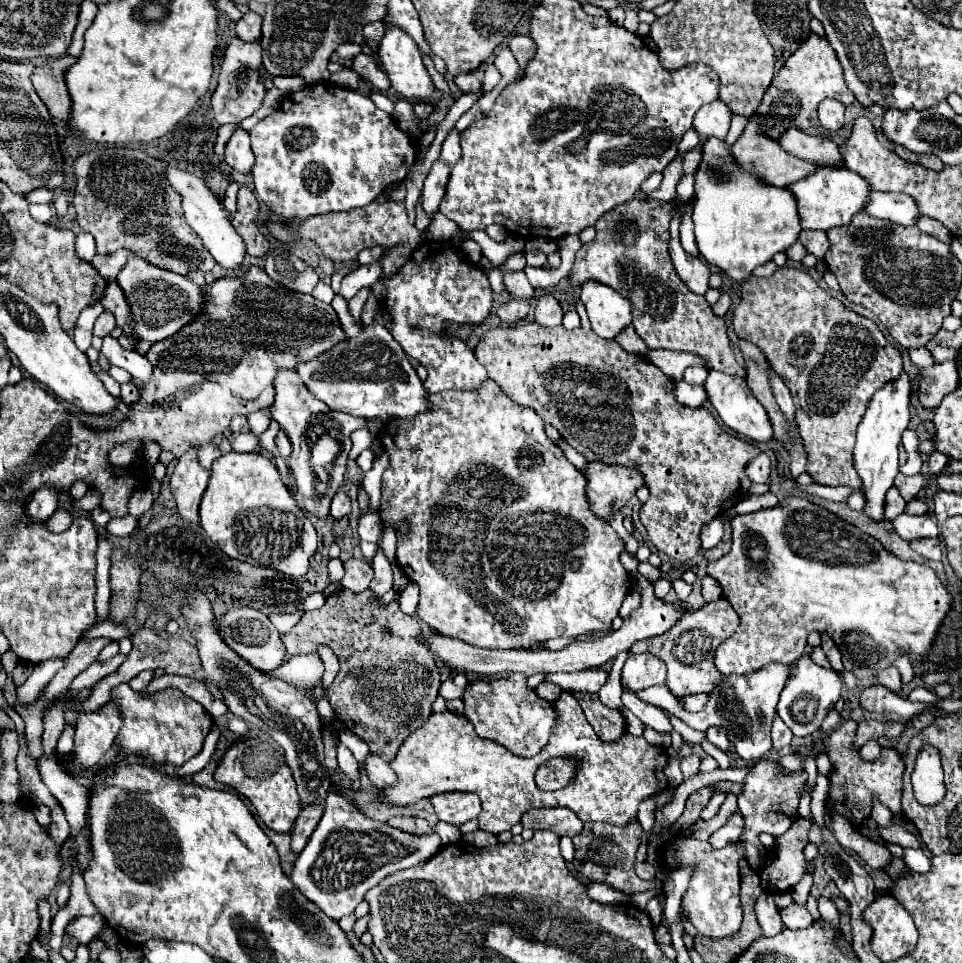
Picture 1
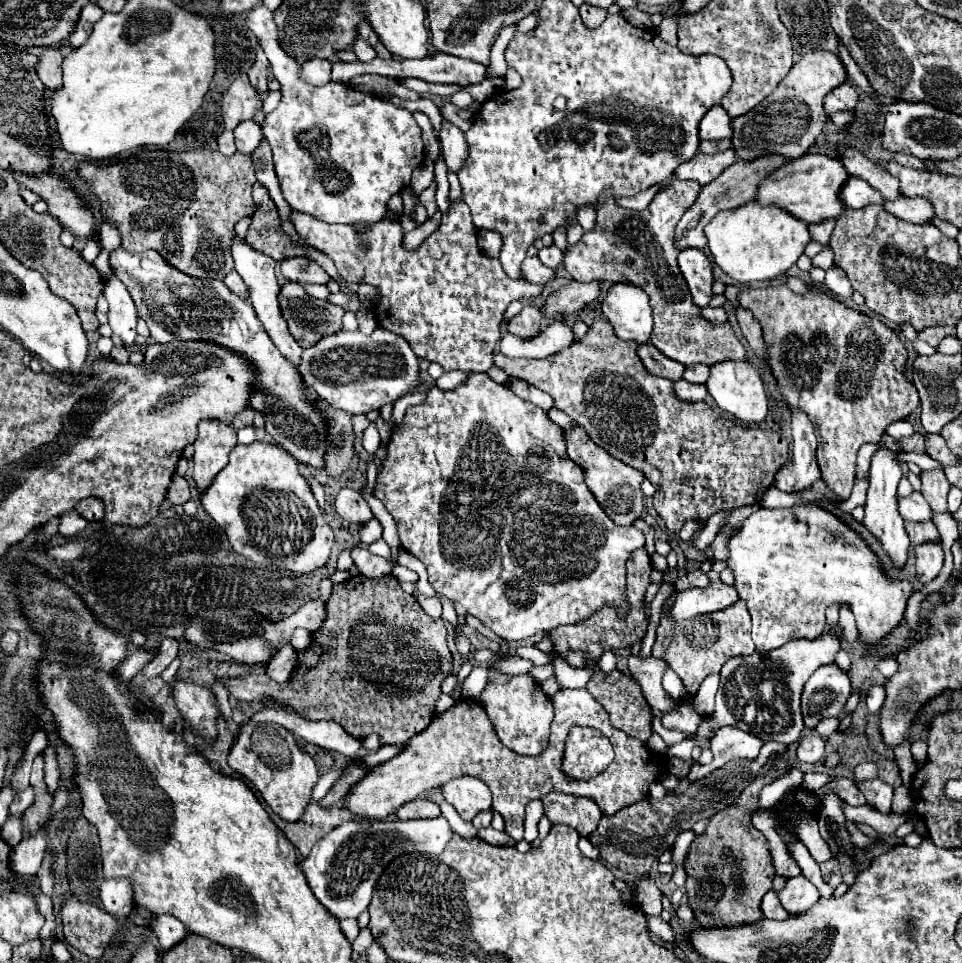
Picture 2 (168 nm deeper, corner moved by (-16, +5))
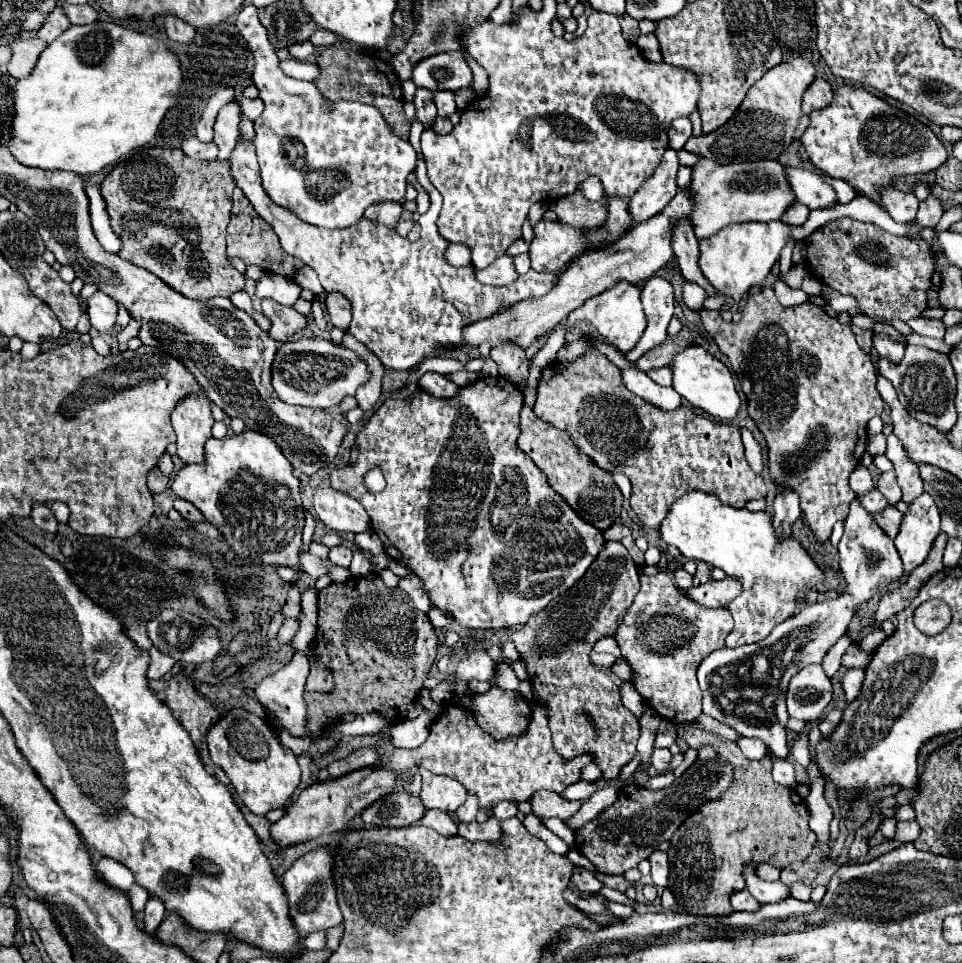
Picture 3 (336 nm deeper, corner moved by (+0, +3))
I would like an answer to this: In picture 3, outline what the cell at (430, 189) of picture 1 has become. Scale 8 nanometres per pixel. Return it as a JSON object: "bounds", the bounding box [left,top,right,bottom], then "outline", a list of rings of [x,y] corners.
{"bounds":[414,88,436,128],"outline":[[[418,88],[414,96],[414,106],[416,106],[416,118],[424,124],[424,128],[432,128],[436,118],[436,104],[432,100],[432,90]]]}

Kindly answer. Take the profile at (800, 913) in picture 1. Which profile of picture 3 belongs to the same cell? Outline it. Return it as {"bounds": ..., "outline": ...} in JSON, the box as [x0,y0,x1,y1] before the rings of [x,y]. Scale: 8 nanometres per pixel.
{"bounds":[746,866,790,904],"outline":[[[748,866],[746,872],[746,890],[760,902],[760,904],[774,904],[790,898],[790,888],[782,882],[764,882],[756,876],[754,868]]]}

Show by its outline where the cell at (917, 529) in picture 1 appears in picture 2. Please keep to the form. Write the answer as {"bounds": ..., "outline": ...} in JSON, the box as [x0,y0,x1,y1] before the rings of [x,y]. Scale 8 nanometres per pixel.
{"bounds":[898,492,932,522],"outline":[[[912,492],[910,496],[898,496],[898,512],[908,522],[932,520],[932,510],[920,492]]]}

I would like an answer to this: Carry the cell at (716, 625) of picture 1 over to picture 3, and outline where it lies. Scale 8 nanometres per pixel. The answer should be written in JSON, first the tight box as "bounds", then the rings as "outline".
{"bounds":[614,572,732,722],"outline":[[[658,572],[656,576],[640,574],[640,586],[642,588],[634,598],[632,608],[624,616],[624,622],[620,624],[620,630],[616,630],[614,638],[622,650],[622,656],[638,674],[634,688],[648,700],[652,710],[666,720],[678,720],[682,716],[682,722],[694,722],[702,714],[702,690],[696,680],[696,668],[710,652],[724,648],[724,640],[732,630],[732,616],[726,608],[712,610],[696,606],[696,602],[686,598],[682,590],[676,588],[672,576],[666,572]]]}

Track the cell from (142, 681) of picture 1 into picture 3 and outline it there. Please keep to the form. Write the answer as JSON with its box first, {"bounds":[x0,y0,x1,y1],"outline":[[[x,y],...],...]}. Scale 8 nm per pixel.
{"bounds":[148,648,176,680],"outline":[[[150,648],[150,668],[148,668],[148,678],[150,680],[158,680],[162,678],[166,672],[172,670],[172,666],[176,664],[176,660],[172,656],[162,654],[158,648]]]}

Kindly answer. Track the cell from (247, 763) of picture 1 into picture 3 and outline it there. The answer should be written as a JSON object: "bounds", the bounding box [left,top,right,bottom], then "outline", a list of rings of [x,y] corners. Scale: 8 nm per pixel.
{"bounds":[206,710,300,816],"outline":[[[232,710],[210,728],[206,742],[212,762],[226,772],[238,796],[252,814],[266,816],[270,810],[282,808],[290,802],[300,784],[300,766],[294,752],[280,744],[276,730],[264,718],[258,718],[246,710]]]}

